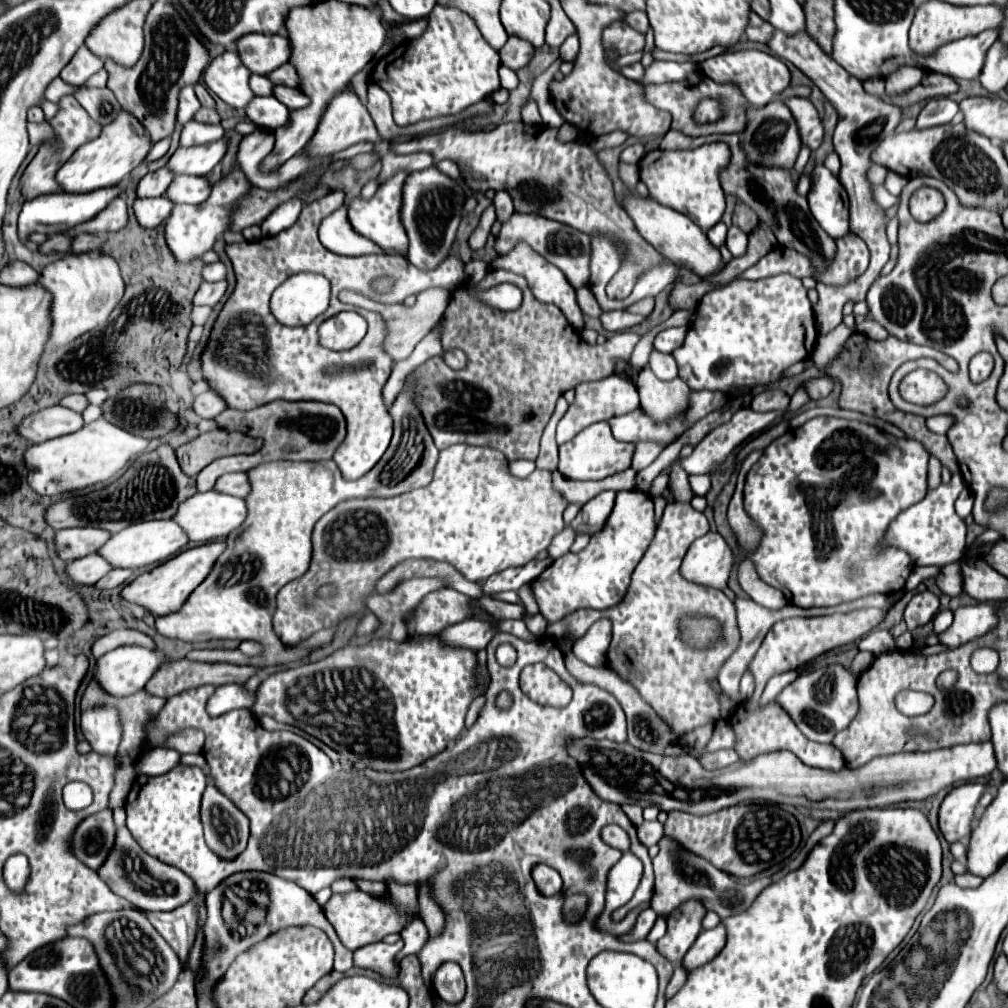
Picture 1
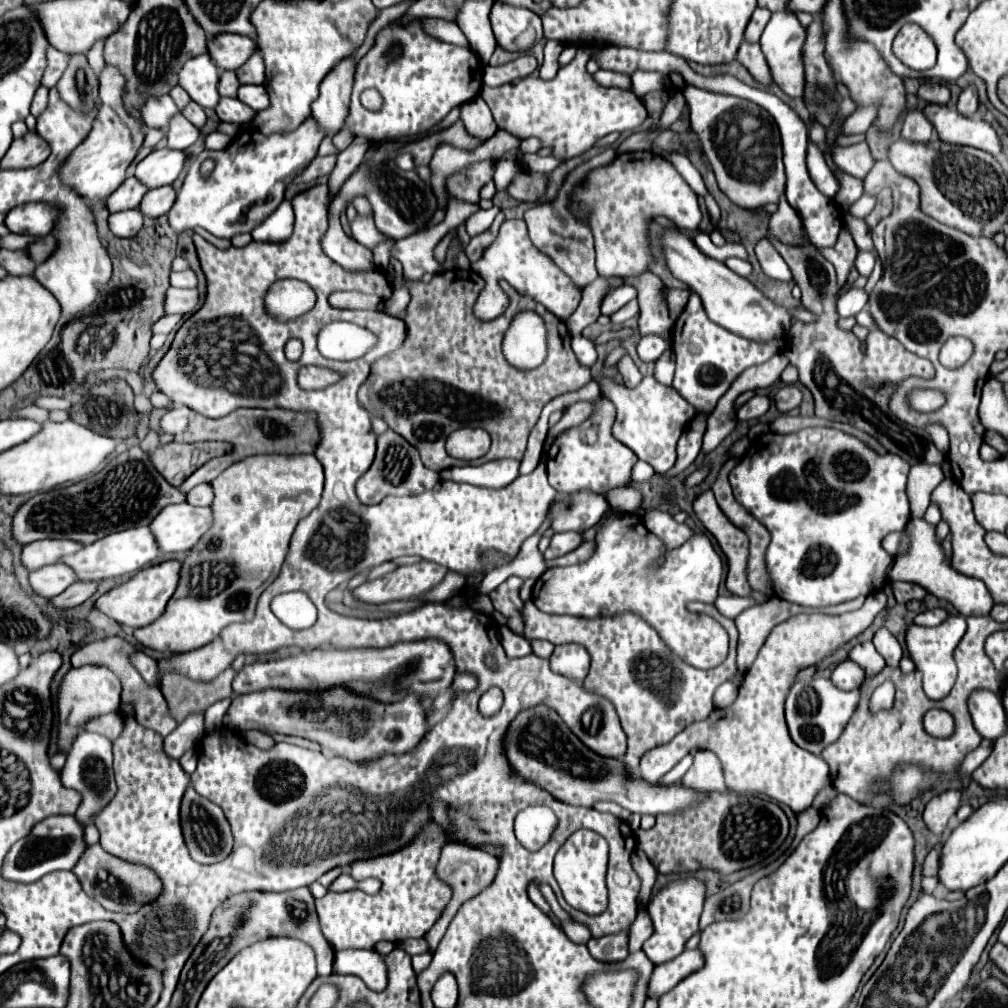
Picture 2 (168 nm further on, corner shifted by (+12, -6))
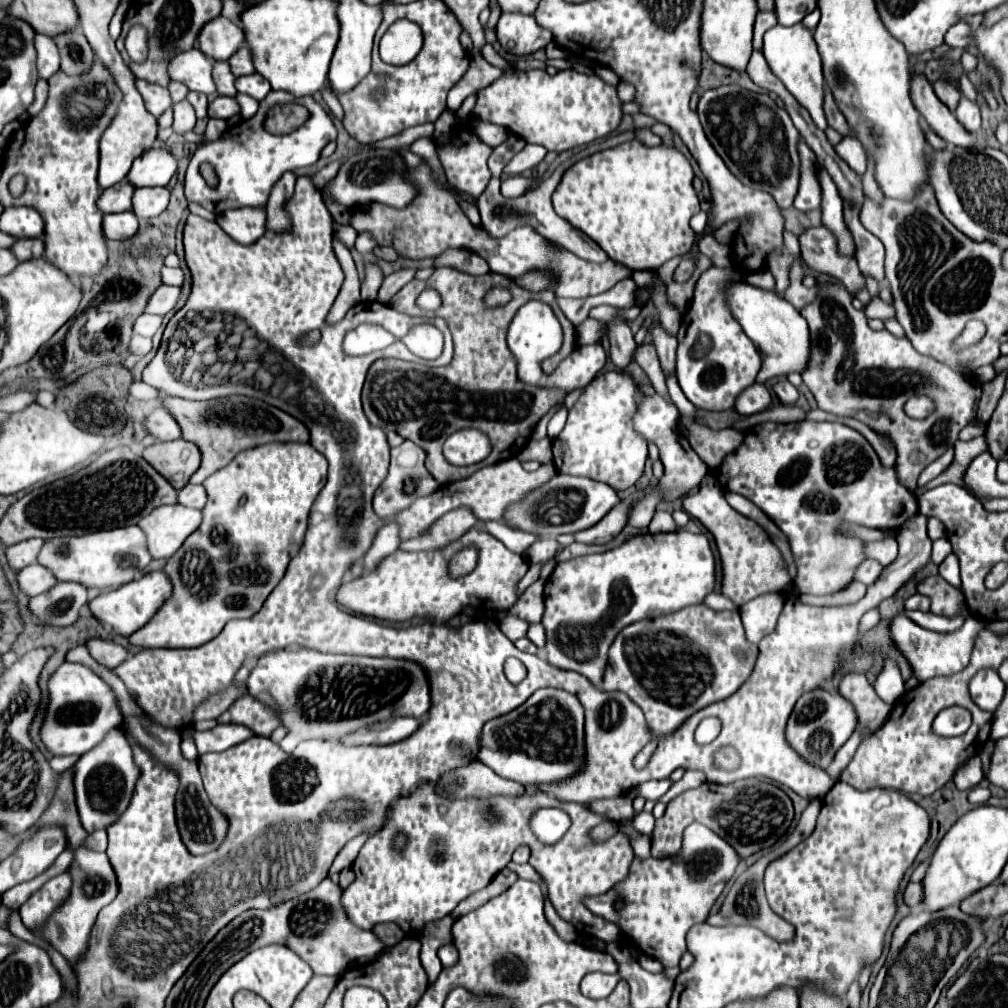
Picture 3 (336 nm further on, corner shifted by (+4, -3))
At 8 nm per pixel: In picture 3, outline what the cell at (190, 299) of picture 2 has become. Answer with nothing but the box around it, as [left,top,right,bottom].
[144,285,180,315]

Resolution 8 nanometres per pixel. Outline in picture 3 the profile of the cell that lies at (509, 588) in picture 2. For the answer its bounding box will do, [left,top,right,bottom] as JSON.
[518,561,546,593]

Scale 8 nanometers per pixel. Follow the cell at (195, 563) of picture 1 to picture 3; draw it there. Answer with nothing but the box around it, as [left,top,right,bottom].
[88,571,172,637]

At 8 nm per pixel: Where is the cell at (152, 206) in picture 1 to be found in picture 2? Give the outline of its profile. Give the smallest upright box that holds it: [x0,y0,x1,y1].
[108,210,144,238]

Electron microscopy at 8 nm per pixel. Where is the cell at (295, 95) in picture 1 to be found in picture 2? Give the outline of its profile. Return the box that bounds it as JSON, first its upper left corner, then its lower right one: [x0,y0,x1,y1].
[238,86,270,110]

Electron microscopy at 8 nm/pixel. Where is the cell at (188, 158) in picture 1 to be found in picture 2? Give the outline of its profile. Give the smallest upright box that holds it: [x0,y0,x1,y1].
[136,150,186,188]

